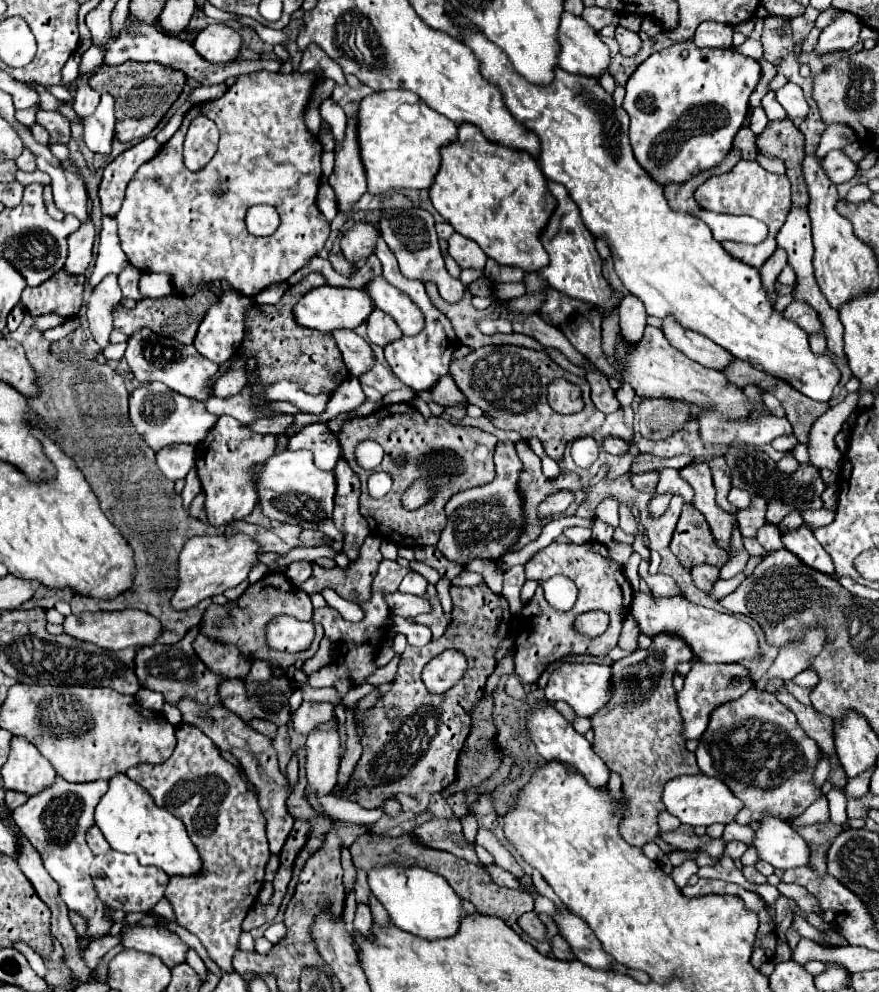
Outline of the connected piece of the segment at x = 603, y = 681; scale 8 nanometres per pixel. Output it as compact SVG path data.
M563 663L559 669L555 669L549 677L549 683L545 687L545 697L555 701L565 701L573 707L573 711L579 717L591 717L597 713L609 699L609 685L611 685L611 669L601 663Z

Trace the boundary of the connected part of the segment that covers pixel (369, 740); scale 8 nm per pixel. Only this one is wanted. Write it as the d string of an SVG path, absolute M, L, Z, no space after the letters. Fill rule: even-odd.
M487 585L463 589L451 587L451 599L453 623L445 635L425 647L407 647L389 693L385 693L365 715L361 715L365 727L365 735L361 739L363 755L349 779L345 799L353 787L359 787L357 803L365 809L375 809L397 793L419 795L421 789L439 793L455 779L457 755L471 729L471 711L483 699L481 691L485 681L497 667L495 651L499 647L499 627L509 621L511 615L507 599L493 593ZM445 649L465 653L469 661L467 673L447 693L429 693L421 679L421 671Z

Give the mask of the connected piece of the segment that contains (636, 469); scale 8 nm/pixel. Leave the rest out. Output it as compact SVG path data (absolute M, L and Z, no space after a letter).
M639 455L633 463L631 463L631 473L633 475L641 475L647 471L655 471L655 469L663 469L661 459L651 457L651 455Z

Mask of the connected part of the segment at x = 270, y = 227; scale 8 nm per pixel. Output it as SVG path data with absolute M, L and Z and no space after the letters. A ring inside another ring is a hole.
M254 205L247 211L247 229L251 235L271 235L280 225L277 210L270 205Z

